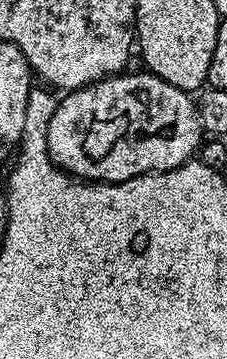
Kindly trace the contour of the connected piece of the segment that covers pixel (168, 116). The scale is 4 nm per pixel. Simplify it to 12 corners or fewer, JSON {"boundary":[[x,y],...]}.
{"boundary":[[147,71],[65,92],[48,158],[82,181],[170,171],[196,101]]}

